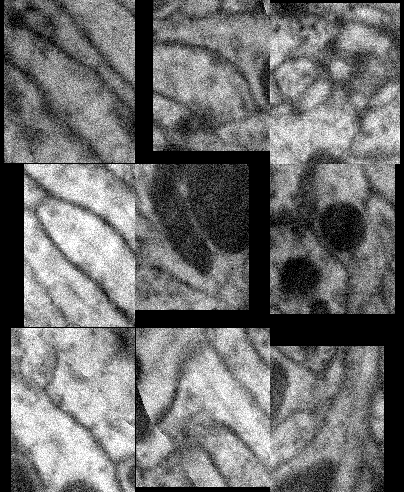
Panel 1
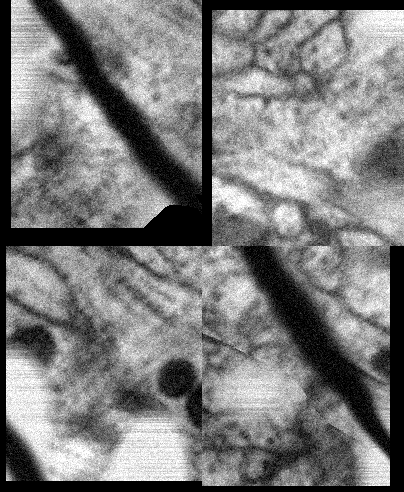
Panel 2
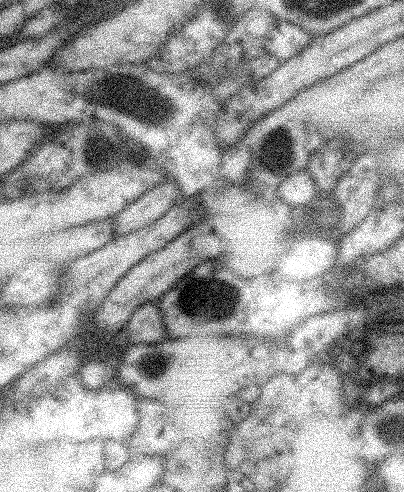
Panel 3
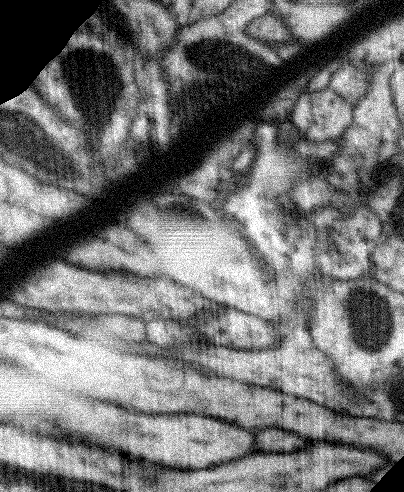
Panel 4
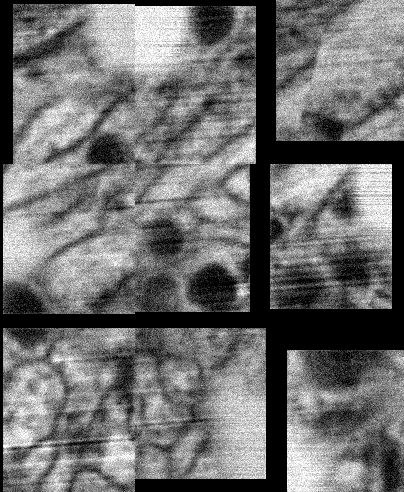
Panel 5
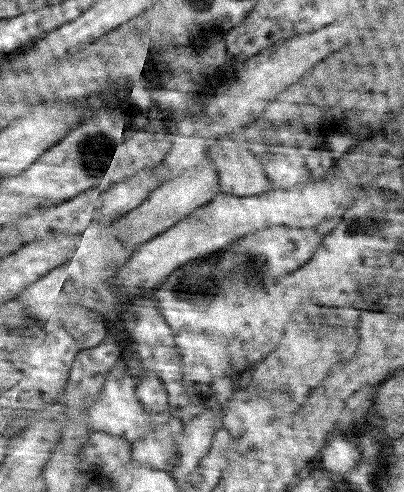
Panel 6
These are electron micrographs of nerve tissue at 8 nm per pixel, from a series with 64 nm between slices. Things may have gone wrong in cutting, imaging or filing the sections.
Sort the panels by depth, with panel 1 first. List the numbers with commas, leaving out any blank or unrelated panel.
1, 4, 5, 2, 6, 3

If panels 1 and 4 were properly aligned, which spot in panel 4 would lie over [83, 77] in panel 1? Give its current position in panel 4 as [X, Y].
[49, 297]

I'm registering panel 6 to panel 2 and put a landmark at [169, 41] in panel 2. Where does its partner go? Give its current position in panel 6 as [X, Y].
[341, 68]

